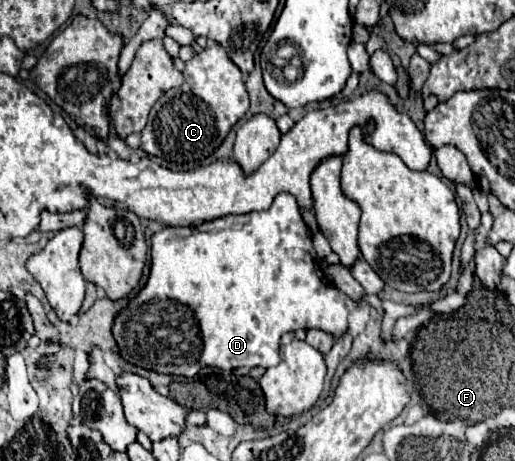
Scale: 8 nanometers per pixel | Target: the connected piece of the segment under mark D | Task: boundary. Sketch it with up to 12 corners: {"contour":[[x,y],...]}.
{"contour":[[294,195],[154,233],[114,319],[134,365],[274,367],[340,337]]}

